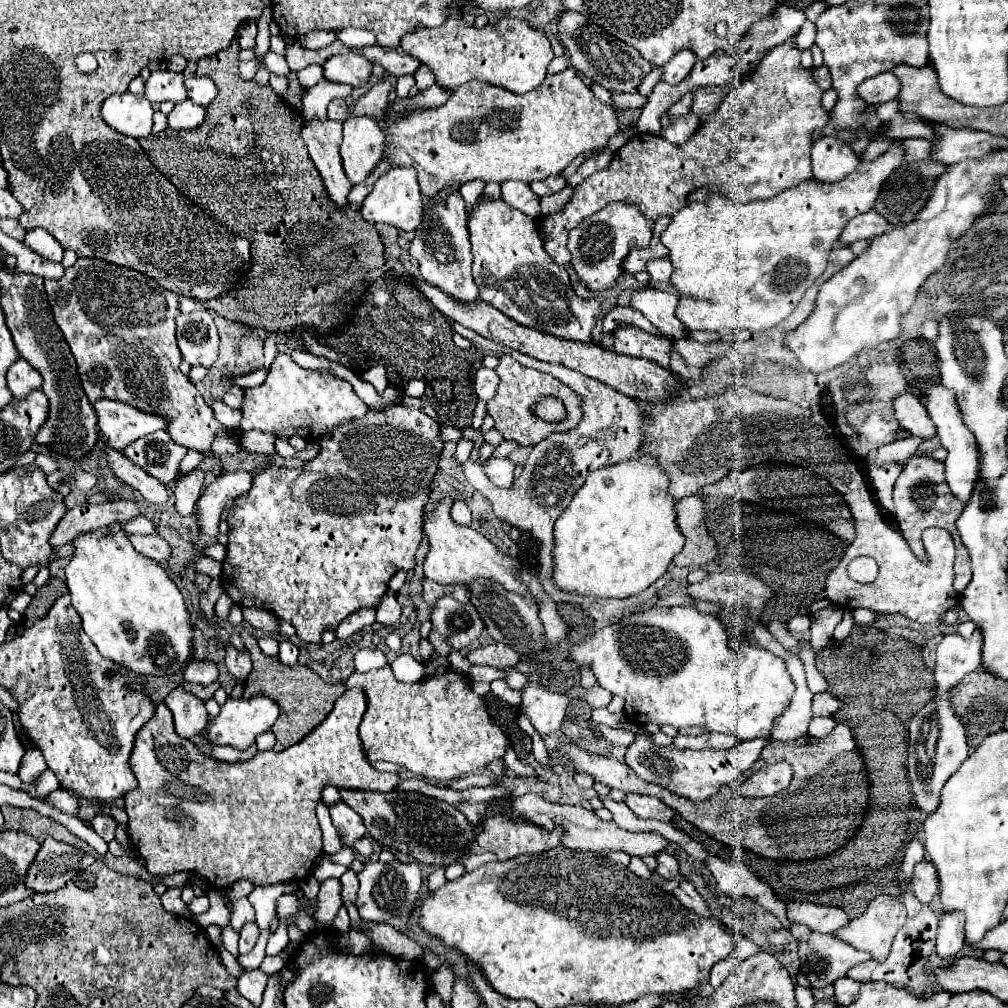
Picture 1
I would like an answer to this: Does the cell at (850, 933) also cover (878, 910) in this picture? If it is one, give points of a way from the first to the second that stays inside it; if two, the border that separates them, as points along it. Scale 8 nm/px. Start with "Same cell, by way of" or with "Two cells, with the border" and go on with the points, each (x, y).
Same cell, by way of (867, 923)

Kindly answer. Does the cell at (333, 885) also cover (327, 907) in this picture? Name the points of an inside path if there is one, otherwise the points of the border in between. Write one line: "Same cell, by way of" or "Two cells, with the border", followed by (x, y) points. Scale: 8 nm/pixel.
Same cell, by way of (332, 896)

